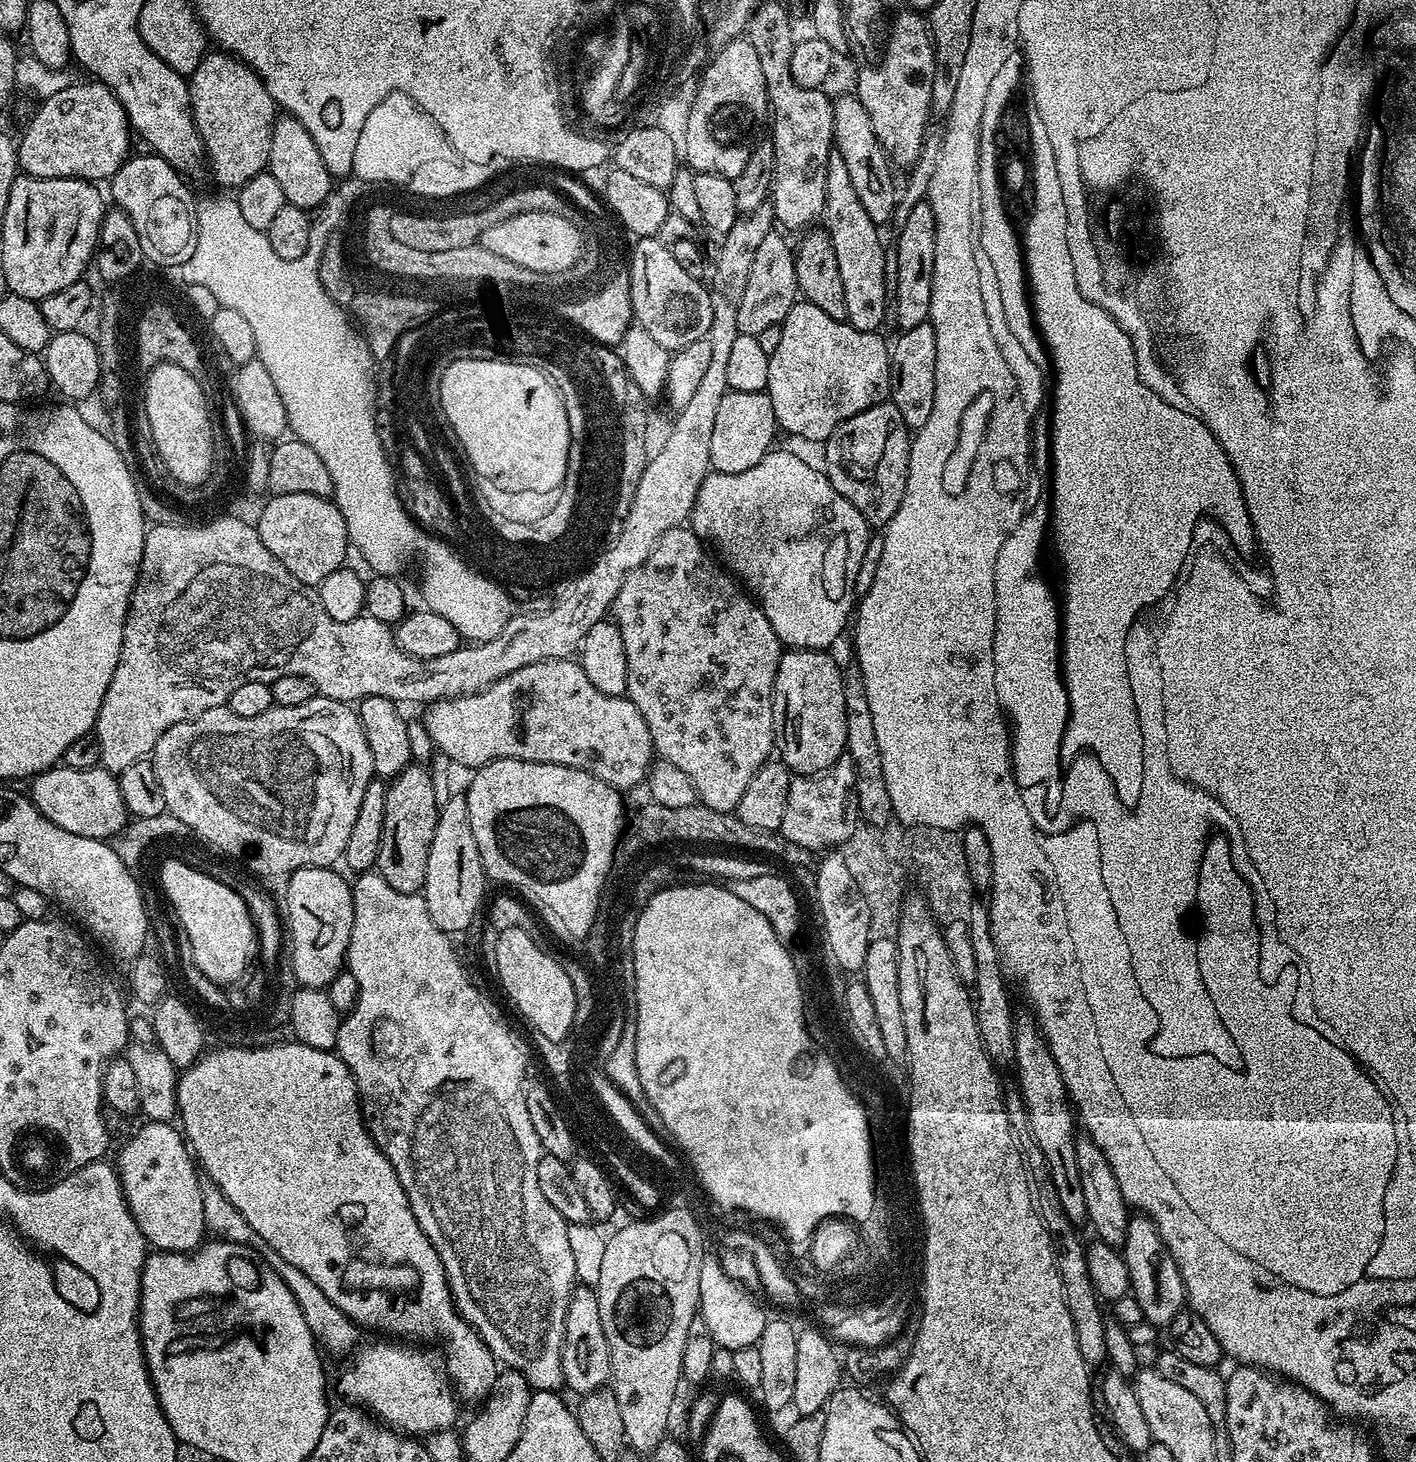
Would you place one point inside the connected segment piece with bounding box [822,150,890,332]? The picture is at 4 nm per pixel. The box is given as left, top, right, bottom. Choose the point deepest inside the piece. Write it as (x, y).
(865, 275)

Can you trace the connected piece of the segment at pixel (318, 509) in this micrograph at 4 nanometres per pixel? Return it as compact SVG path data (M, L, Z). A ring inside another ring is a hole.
M282 494L272 496L269 501L254 527L266 550L270 550L298 582L318 586L326 574L334 574L334 570L345 567L350 541L348 527L336 503L327 496L314 494Z

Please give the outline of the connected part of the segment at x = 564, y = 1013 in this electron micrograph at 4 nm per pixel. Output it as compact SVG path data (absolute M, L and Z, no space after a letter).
M515 927L502 930L495 937L496 945L492 956L496 959L496 976L508 995L508 1000L528 1019L530 1026L542 1026L546 1034L556 1035L568 1032L570 1018L572 983L570 974L566 974L563 963L555 960L542 945L536 944L528 930L517 930Z

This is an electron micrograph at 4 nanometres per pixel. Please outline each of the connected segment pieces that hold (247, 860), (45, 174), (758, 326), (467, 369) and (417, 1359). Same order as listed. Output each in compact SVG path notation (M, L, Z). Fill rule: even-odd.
M319 694L310 698L310 702L302 702L302 706L274 706L266 710L266 714L257 714L255 718L238 718L238 714L234 714L226 706L211 708L192 720L170 726L170 730L166 730L162 738L158 738L150 759L154 774L158 774L158 783L162 786L162 798L166 798L167 812L184 822L193 837L201 836L206 843L213 844L218 851L225 852L236 860L241 860L250 871L257 872L260 876L281 878L300 868L331 868L337 863L335 860L339 861L343 857L350 830L358 818L358 806L362 806L362 794L366 794L366 786L370 786L374 779L374 758L362 730L359 711L351 703Z
M69 82L68 85L59 90L58 93L50 95L39 101L40 109L32 116L32 121L24 128L24 133L18 136L18 143L16 145L16 159L18 161L18 168L25 176L33 176L34 178L72 178L73 180L86 180L89 182L104 182L111 181L112 176L117 170L122 167L124 161L130 155L132 140L134 141L133 133L130 131L128 123L128 115L126 110L122 110L122 102L118 102L118 98L114 98L114 94L108 87L99 82L88 82L92 84L76 84L76 82Z
M772 231L758 246L758 254L755 255L751 270L751 281L747 283L747 291L738 308L738 330L743 336L758 336L766 328L782 324L797 301L795 255L791 245L788 246L785 238L779 234L782 235L779 231Z
M514 359L462 360L446 366L441 377L445 380L445 408L451 431L458 434L458 442L462 442L468 460L476 460L476 468L480 468L480 472L484 472L484 476L488 476L492 484L500 484L500 488L512 488L512 492L548 492L548 488L552 488L552 484L560 480L560 472L564 472L564 444L571 444L571 432L564 432L564 427L568 425L564 400L539 367L523 364Z
M408 1342L365 1343L352 1364L340 1376L345 1401L363 1406L388 1427L417 1438L451 1429L456 1420L458 1397L444 1366L441 1353L411 1348Z

